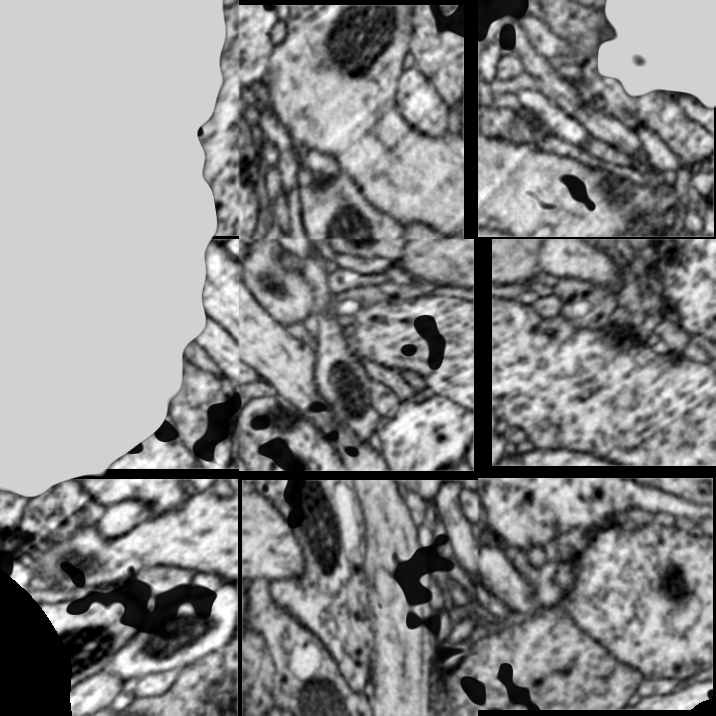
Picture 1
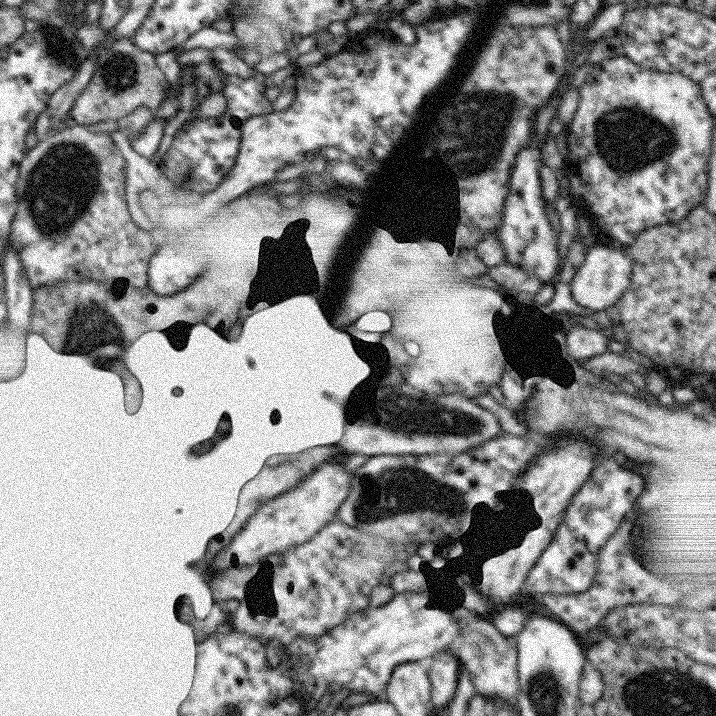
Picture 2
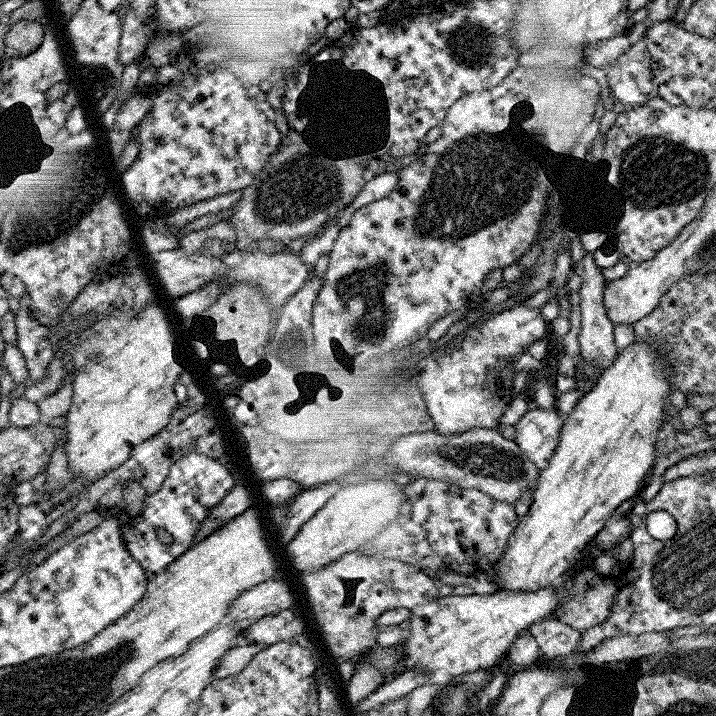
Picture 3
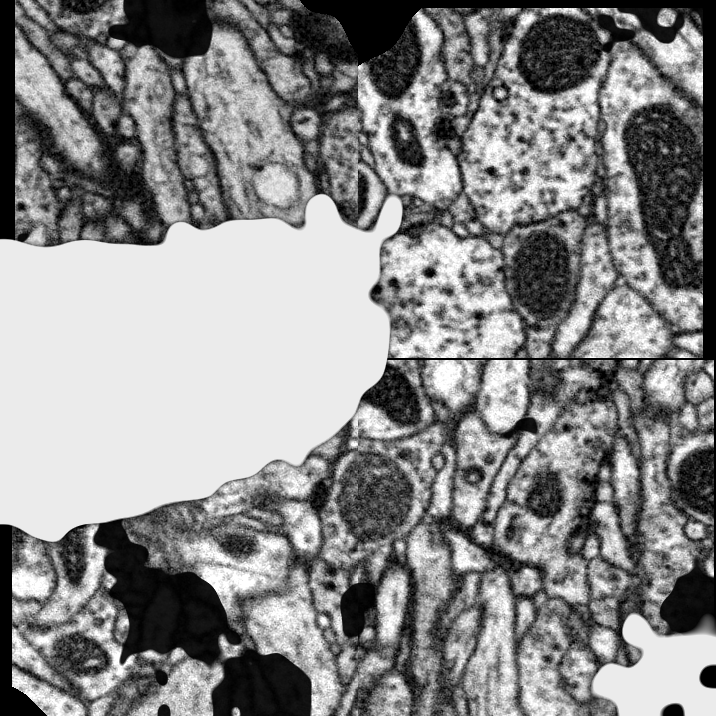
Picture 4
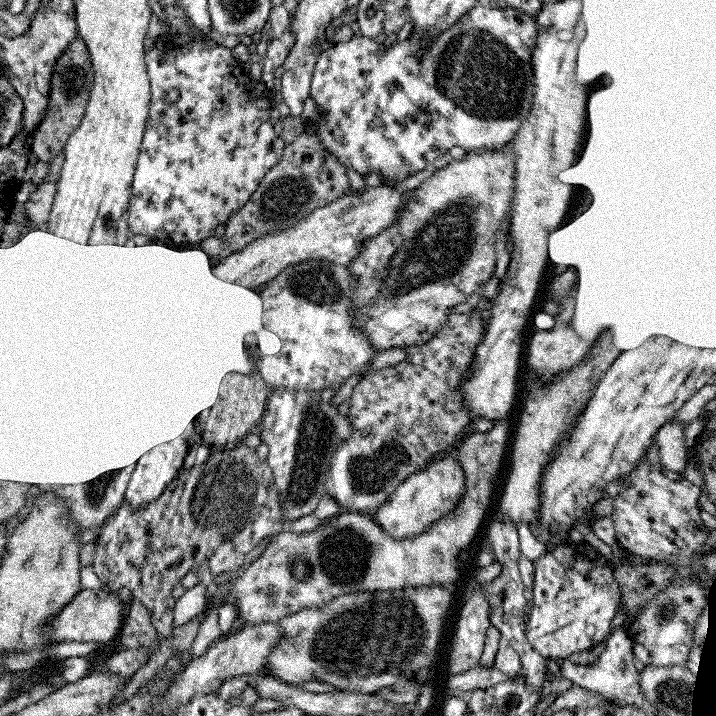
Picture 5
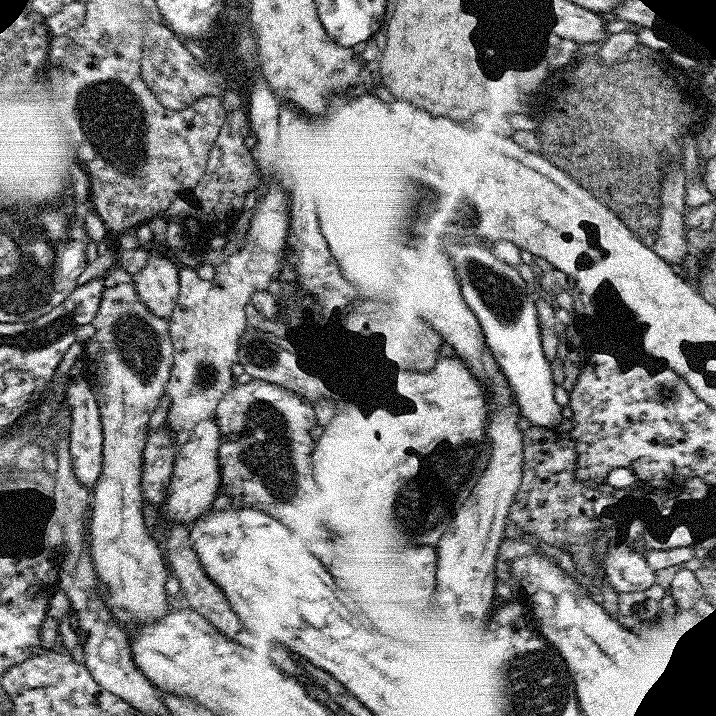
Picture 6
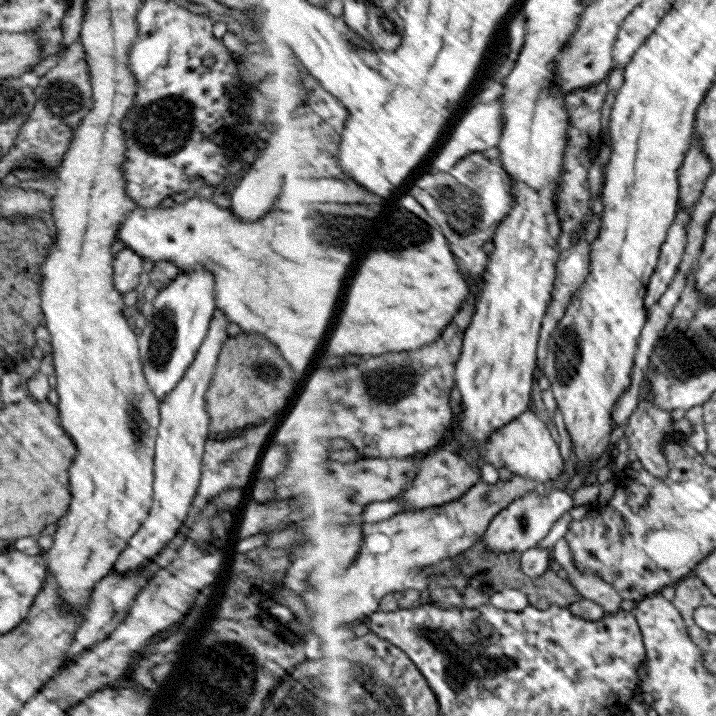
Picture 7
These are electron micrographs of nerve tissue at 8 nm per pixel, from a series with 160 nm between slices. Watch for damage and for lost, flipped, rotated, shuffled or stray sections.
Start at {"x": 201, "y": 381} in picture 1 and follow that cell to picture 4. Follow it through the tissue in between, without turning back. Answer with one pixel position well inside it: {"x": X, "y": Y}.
{"x": 550, "y": 500}

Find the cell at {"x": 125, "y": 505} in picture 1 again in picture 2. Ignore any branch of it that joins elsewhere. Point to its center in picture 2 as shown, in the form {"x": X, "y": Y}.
{"x": 408, "y": 691}

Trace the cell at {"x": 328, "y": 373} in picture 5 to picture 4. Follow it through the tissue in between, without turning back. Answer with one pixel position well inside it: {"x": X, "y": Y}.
{"x": 627, "y": 339}

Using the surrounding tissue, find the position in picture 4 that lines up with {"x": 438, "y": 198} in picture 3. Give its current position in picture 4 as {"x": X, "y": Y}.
{"x": 657, "y": 173}

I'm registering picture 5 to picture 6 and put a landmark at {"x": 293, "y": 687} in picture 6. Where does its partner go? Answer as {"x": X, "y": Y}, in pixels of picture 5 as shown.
{"x": 568, "y": 278}

